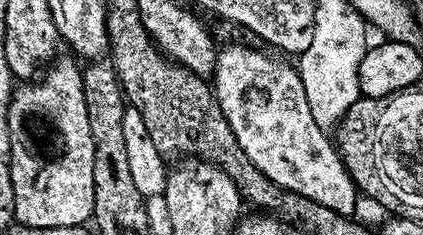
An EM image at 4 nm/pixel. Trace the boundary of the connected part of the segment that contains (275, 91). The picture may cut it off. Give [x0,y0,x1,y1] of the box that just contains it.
[212,44,360,215]

